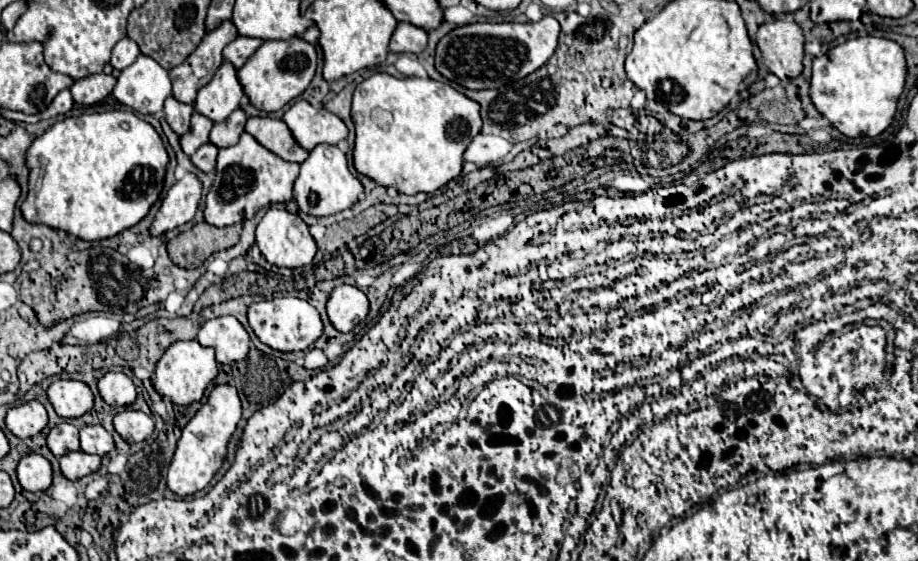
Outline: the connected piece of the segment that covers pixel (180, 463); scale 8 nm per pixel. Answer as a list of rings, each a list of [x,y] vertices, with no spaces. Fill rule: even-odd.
[[[229,384],[215,386],[209,394],[209,400],[203,404],[203,408],[183,428],[181,440],[175,450],[175,458],[167,474],[167,486],[171,492],[175,492],[177,496],[191,496],[203,490],[211,482],[211,478],[227,458],[227,444],[239,420],[241,420],[241,400],[237,388]]]

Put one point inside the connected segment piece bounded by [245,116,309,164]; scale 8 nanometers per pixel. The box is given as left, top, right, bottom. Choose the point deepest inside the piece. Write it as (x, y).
(273, 134)

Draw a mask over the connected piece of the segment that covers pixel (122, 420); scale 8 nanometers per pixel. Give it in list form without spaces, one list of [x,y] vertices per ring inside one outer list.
[[[123,410],[115,416],[115,430],[121,434],[125,442],[143,442],[147,436],[153,434],[153,418],[145,412],[137,410]]]

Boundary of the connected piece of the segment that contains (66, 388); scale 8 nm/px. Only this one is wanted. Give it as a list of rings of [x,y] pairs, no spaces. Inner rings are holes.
[[[57,380],[47,394],[55,412],[63,418],[79,418],[93,408],[93,392],[85,382]]]

